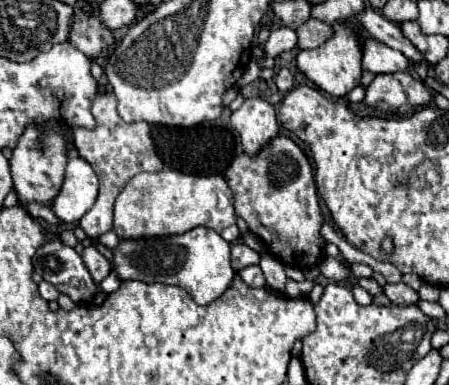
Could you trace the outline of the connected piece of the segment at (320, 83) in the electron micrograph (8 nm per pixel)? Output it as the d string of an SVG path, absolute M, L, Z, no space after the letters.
M350 24L338 28L336 34L324 46L314 50L300 50L296 54L296 66L308 80L312 80L318 88L328 92L330 96L338 98L346 96L356 84L360 84L362 78L362 54L360 54L358 32Z

